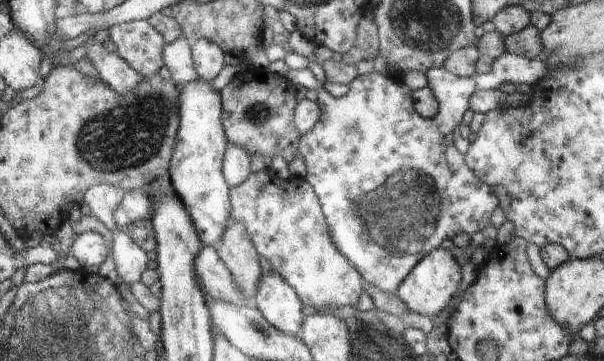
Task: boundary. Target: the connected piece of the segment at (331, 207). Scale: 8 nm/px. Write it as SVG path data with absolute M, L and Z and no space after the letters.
M505 52L503 55L498 56L493 60L492 66L486 73L475 73L473 76L468 77L458 77L452 72L449 72L444 66L432 68L426 72L426 78L428 80L428 87L433 91L435 98L438 102L438 113L433 118L422 117L414 107L412 101L412 91L407 85L405 85L403 80L396 80L389 76L386 76L377 71L373 71L368 75L357 75L350 82L350 90L345 94L345 96L340 98L333 97L328 93L325 88L320 86L320 82L315 78L315 75L309 69L303 70L289 70L287 74L288 79L296 86L304 86L308 90L317 90L316 103L322 108L321 118L317 121L317 124L304 135L300 135L300 143L298 146L298 154L303 156L303 162L307 168L307 174L305 174L304 179L313 187L317 198L319 199L321 210L327 218L328 231L333 241L333 244L341 251L341 254L357 269L357 272L362 276L363 282L369 285L376 286L379 290L386 292L390 295L395 295L397 289L403 279L413 270L413 267L424 257L429 254L433 249L439 248L443 244L443 240L446 238L453 239L456 234L460 232L467 232L470 235L481 231L485 226L490 224L491 213L495 209L500 207L500 202L495 193L493 192L493 186L480 181L477 175L466 165L464 161L464 156L459 152L459 150L453 145L453 129L458 124L461 125L463 116L465 112L469 110L470 96L474 92L479 92L479 90L493 88L502 89L504 84L514 84L516 86L520 84L537 84L541 77L546 76L547 64L542 59L533 59L514 55Z

